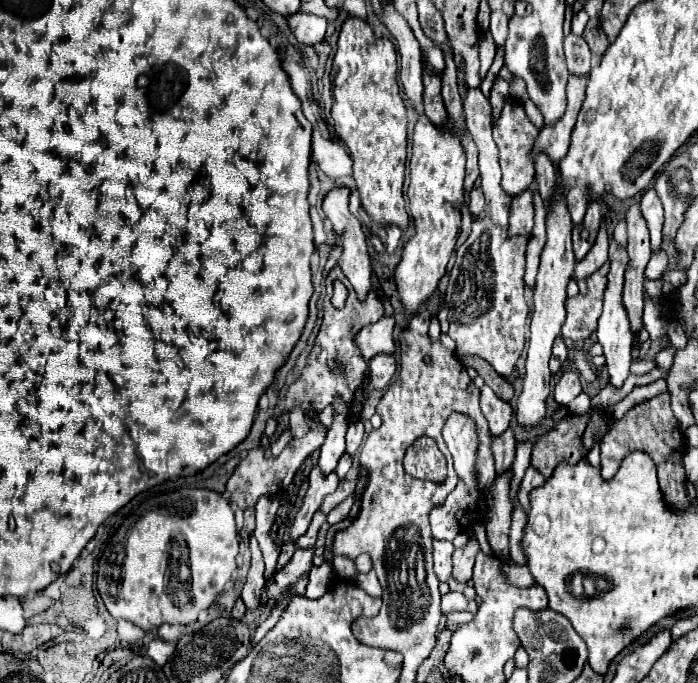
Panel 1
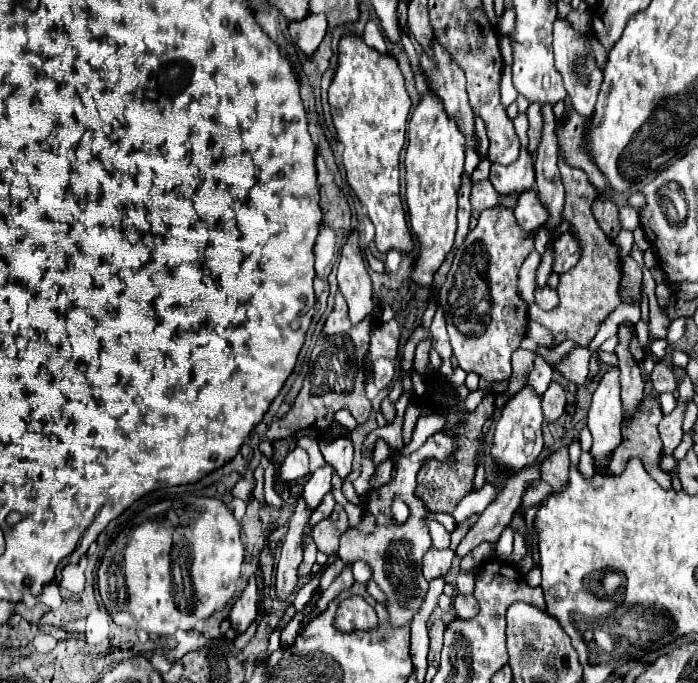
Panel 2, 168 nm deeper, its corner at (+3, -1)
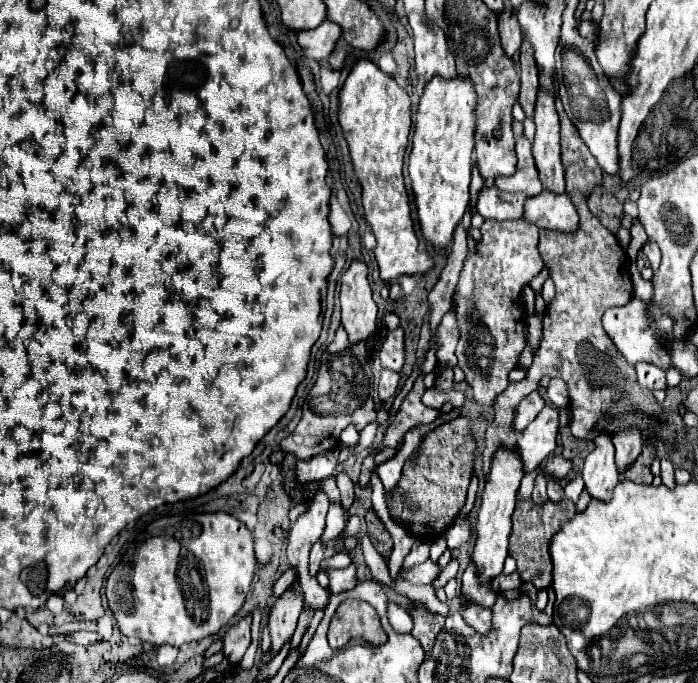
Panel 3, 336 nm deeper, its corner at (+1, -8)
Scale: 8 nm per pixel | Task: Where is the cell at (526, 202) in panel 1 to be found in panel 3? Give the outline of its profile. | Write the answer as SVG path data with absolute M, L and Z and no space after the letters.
M541 192L525 202L525 216L529 224L537 228L557 230L557 232L577 232L579 228L579 214L575 204L567 194L553 194Z

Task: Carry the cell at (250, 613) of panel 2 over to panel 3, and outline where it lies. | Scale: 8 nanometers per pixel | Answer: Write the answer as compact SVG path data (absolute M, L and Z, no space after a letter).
M251 616L241 618L231 626L223 638L223 654L231 664L239 664L251 642Z

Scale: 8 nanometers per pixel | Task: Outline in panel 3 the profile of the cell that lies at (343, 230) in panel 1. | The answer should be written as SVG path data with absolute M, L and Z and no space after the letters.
M353 260L341 280L341 324L351 344L367 340L377 328L377 304L371 298L367 266L361 260Z

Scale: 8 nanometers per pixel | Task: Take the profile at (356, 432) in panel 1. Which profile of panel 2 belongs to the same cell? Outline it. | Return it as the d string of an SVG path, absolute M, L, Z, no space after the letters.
M345 435L337 437L329 445L321 445L321 453L327 463L331 463L341 479L345 479L351 473L351 461L353 461L353 441Z

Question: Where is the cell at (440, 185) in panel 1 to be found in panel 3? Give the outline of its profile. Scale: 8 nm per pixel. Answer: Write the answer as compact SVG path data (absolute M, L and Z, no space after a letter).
M459 74L455 78L433 76L425 84L419 100L409 154L409 176L421 232L435 248L445 248L451 242L453 230L467 210L475 144L475 106L475 88L467 76Z

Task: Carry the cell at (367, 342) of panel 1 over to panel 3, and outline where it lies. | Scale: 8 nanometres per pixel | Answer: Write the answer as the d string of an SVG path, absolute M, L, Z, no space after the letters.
M397 328L393 332L387 334L381 350L379 350L379 358L381 358L381 366L401 372L403 362L405 362L405 352L403 352L403 330Z

